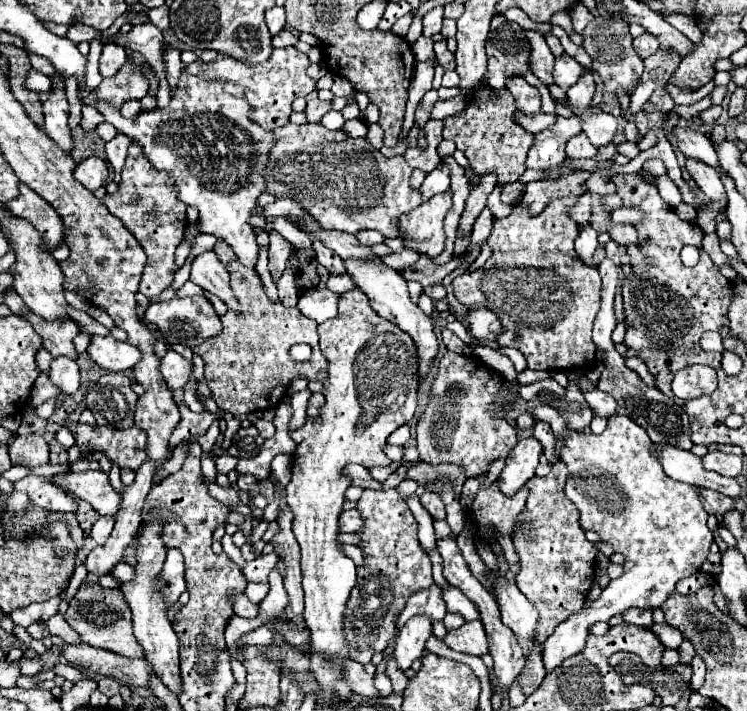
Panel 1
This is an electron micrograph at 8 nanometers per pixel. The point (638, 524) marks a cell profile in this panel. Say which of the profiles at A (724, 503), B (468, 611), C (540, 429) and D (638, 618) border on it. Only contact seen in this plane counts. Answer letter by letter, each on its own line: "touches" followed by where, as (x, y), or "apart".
A: touches (702, 503)
B: apart
C: touches (548, 424)
D: touches (636, 607)

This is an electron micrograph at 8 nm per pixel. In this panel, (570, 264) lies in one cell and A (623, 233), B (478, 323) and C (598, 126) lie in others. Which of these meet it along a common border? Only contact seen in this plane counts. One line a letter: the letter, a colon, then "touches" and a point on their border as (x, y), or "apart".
A: apart
B: touches (486, 308)
C: apart

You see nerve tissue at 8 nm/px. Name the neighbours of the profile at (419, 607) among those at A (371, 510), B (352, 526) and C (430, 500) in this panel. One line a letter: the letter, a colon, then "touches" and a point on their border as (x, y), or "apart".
A: touches (406, 603)
B: apart
C: apart

